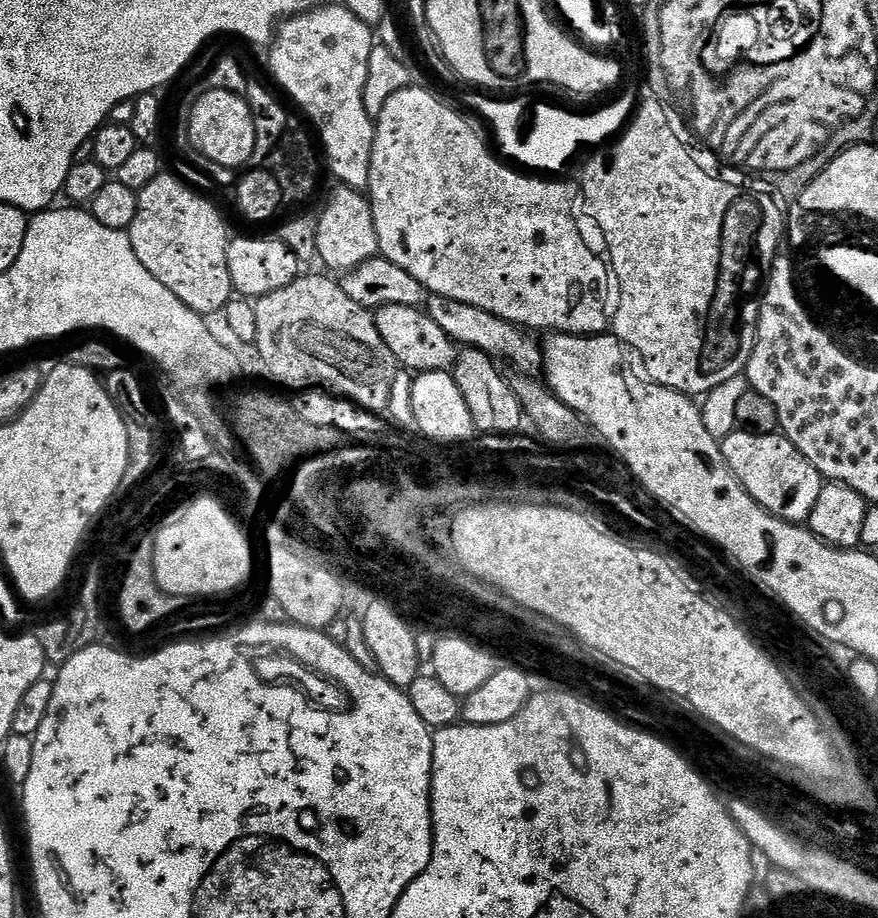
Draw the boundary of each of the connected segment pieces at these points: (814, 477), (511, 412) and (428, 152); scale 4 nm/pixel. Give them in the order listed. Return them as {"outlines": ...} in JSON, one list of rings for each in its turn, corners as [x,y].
{"outlines":[[[[737,430],[723,440],[722,447],[724,461],[728,463],[740,485],[750,494],[750,498],[754,498],[754,502],[758,502],[771,516],[776,516],[779,520],[799,525],[807,522],[814,510],[814,502],[818,502],[818,494],[824,489],[825,481],[819,470],[784,435],[762,436],[759,432]]],[[[464,346],[459,349],[451,374],[458,382],[458,390],[462,390],[466,398],[466,406],[470,406],[477,433],[516,434],[521,431],[520,423],[523,425],[526,417],[514,394],[509,377],[504,377],[496,366],[497,361],[483,350]]],[[[409,86],[398,94],[394,94],[394,98],[390,98],[390,102],[386,102],[382,114],[375,117],[374,120],[376,137],[370,158],[370,178],[366,195],[374,214],[374,226],[380,243],[379,255],[394,262],[394,266],[402,266],[402,270],[409,272],[429,293],[489,311],[490,314],[497,315],[498,318],[507,320],[524,330],[548,327],[548,330],[552,332],[570,332],[577,336],[587,337],[607,333],[610,328],[610,311],[607,308],[604,275],[606,267],[601,267],[596,259],[589,255],[588,249],[584,248],[580,237],[576,235],[576,228],[573,227],[570,219],[573,187],[563,179],[560,181],[560,178],[539,178],[532,174],[525,174],[515,167],[507,168],[506,165],[492,157],[492,152],[484,145],[483,138],[450,105],[443,104],[434,93],[416,87]]]]}

